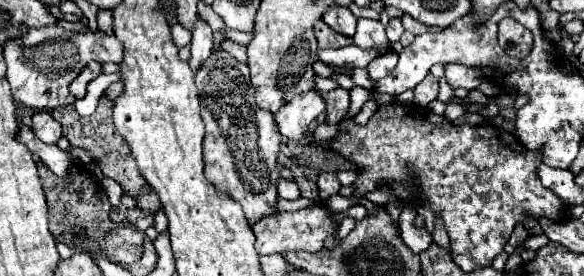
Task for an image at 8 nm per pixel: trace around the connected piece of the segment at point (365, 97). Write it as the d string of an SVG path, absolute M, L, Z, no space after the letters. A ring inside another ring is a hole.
M355 86L349 91L349 94L350 108L348 114L346 114L344 118L353 118L357 113L359 113L363 105L369 100L370 91Z

